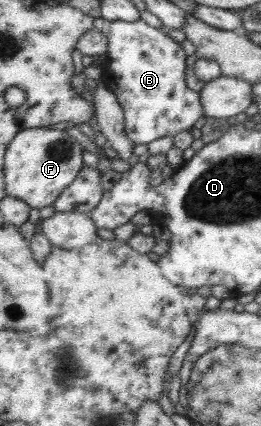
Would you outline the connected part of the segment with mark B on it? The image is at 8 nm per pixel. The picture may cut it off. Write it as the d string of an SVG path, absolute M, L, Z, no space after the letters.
M143 20L110 22L105 34L108 60L103 66L104 79L122 106L130 141L146 145L167 135L175 136L191 129L204 116L199 92L186 86L187 56L180 42Z

